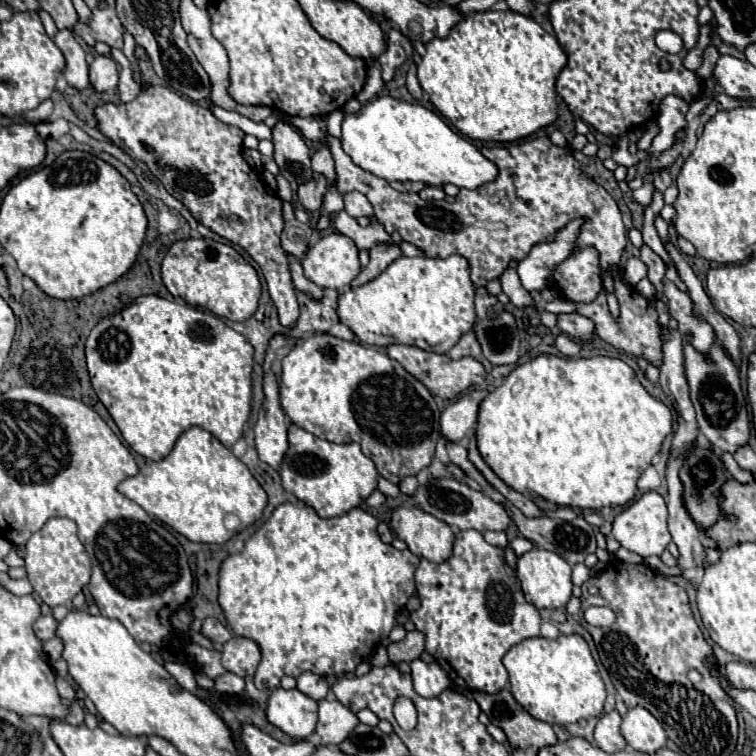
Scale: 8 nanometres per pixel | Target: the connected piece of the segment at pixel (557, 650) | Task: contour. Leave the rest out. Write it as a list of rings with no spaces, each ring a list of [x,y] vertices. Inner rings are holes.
[[[581,635],[525,639],[505,653],[503,665],[509,671],[509,683],[515,701],[535,719],[563,727],[583,719],[581,723],[592,721],[596,726],[599,715],[603,713],[607,693],[589,645]]]

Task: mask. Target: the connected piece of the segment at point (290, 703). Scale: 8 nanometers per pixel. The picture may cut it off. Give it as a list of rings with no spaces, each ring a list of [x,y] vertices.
[[[277,687],[271,695],[269,695],[269,705],[267,705],[267,719],[269,723],[273,723],[275,727],[279,727],[283,733],[287,733],[293,739],[305,739],[315,731],[317,725],[317,701],[309,699],[307,695],[303,695],[299,689],[283,689]]]

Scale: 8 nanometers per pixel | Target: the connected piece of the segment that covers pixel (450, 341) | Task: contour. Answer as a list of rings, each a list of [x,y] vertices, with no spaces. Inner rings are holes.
[[[401,255],[373,281],[341,293],[337,315],[363,343],[377,347],[399,343],[415,345],[423,351],[447,353],[475,323],[473,299],[475,287],[469,279],[465,257],[429,259]]]

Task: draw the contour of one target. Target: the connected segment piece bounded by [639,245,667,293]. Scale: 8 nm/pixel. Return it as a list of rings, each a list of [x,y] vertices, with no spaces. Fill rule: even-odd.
[[[643,245],[639,251],[641,251],[641,261],[649,267],[649,273],[647,273],[649,281],[655,285],[657,293],[661,293],[665,269],[667,269],[667,267],[665,267],[665,261],[663,261],[651,247],[647,247],[647,245]]]

